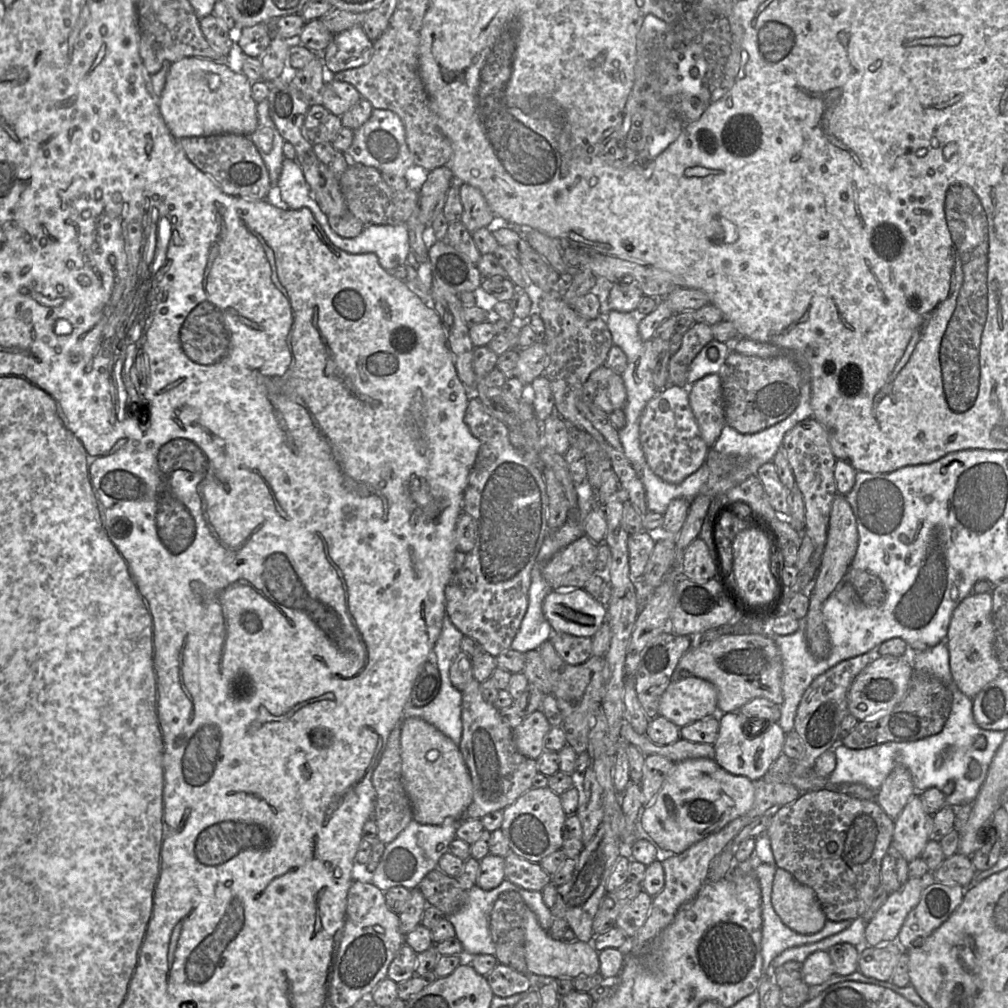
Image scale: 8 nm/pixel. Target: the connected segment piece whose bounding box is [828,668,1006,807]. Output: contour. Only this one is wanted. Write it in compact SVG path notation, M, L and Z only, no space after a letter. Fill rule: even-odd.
M948 668L947 681L953 700L950 715L941 732L915 741L892 741L863 749L848 748L840 741L833 748L837 765L828 777L829 783L833 786L842 783L862 783L878 791L894 767L901 764L910 771L916 792L922 793L931 787L941 790L948 781L954 781L955 789L946 796L946 804L952 807L972 804L987 776L990 763L1005 738L1006 731L985 730L978 726L973 717L973 698L960 691ZM979 736L986 738L985 748L976 747ZM938 757L942 757L940 767L935 766ZM972 761L979 765L980 774L970 779L968 773Z

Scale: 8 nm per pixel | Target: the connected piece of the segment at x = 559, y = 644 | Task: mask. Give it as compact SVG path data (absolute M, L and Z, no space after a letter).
M554 632L550 641L559 656L568 664L579 665L593 656L592 637Z

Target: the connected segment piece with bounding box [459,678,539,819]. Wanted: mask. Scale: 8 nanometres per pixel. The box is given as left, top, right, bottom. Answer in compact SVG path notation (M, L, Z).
M473 678L462 693L462 736L459 749L468 768L473 798L462 819L481 819L486 814L505 809L532 787L539 772L534 759L522 755L513 740L513 729L501 719L499 710L486 702L480 683Z

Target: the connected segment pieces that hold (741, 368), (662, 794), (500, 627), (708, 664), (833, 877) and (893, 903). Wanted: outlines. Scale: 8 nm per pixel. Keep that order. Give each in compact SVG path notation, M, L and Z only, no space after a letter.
M734 350L728 354L719 376L724 399L725 422L742 434L754 434L786 419L795 410L801 392L801 370L789 353L774 358L747 356Z
M691 758L676 762L654 800L640 813L642 836L653 841L665 852L680 854L704 837L722 829L730 821L746 814L755 799L755 783L743 775L734 775L722 768L715 759Z
M471 396L464 422L474 437L480 441L475 464L469 474L468 483L464 491L462 511L469 514L476 523L476 541L470 552L466 553L466 559L460 570L453 573L445 589L445 614L449 616L452 623L465 635L477 640L488 654L496 657L510 648L511 643L519 630L521 621L527 611L528 591L531 584L531 570L541 549L543 541L550 532L548 529L548 506L549 499L546 492L546 483L543 469L535 462L530 462L518 453L509 440L508 426L498 419L492 417L476 397Z
M726 633L713 641L701 641L682 656L678 668L713 683L717 690L717 707L722 712L737 712L744 704L757 697L767 698L780 706L784 702L780 650L775 641L764 634Z
M832 787L803 792L792 803L776 808L766 831L776 868L788 871L816 894L827 920L840 922L862 917L881 885L882 859L893 843L894 820L876 800L862 800Z
M932 872L921 878L909 878L897 891L889 894L865 928L868 946L897 942L898 934L910 911L919 903L923 890L936 882Z

